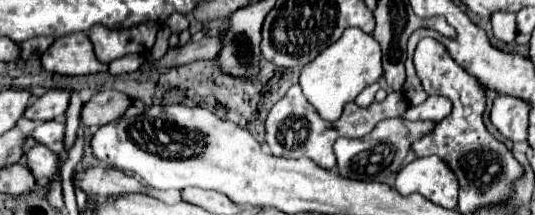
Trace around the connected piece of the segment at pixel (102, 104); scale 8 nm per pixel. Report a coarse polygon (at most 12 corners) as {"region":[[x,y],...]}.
{"region":[[98,91],[80,113],[86,127],[120,119],[134,99]]}

